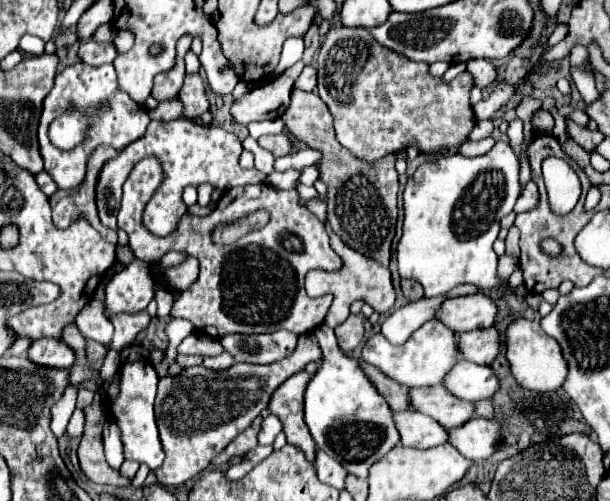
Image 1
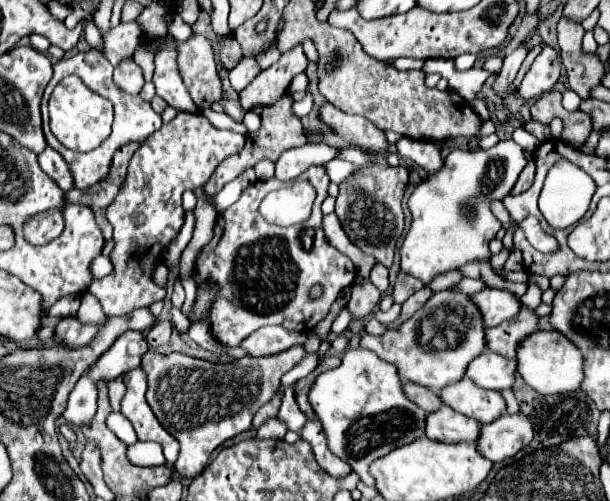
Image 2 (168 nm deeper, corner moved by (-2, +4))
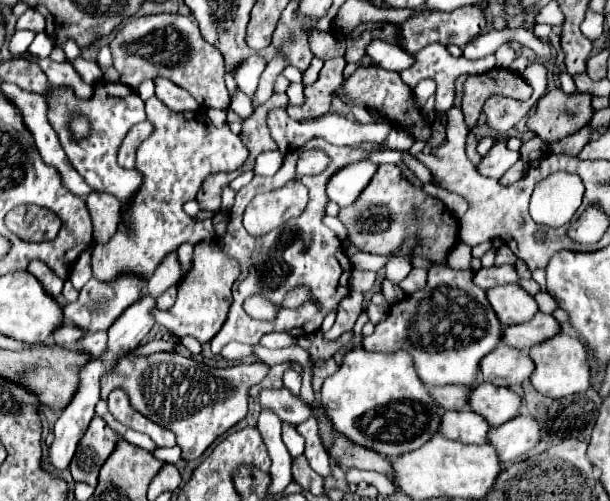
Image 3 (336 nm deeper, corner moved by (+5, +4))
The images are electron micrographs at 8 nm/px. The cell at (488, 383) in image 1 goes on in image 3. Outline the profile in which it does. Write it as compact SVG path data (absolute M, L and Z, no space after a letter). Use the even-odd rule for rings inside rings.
M497 346L481 360L481 376L485 382L497 386L515 386L529 380L533 374L533 360L529 354L511 346Z

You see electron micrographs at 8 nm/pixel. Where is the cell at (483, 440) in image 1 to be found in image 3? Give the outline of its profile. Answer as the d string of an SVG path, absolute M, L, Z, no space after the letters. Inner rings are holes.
M521 414L507 424L489 432L489 444L499 450L503 462L513 462L541 442L541 426L537 418Z

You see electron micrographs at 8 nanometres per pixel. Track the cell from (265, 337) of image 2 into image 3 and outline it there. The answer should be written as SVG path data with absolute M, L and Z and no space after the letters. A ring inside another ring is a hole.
M271 332L271 334L265 334L261 338L261 344L265 348L271 348L271 350L275 350L275 348L287 348L287 346L293 346L295 342L297 342L295 338L291 338L289 334L283 334L283 332Z

